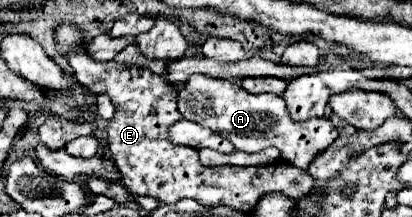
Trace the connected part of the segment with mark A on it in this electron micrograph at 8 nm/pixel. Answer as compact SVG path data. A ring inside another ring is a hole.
M201 74L191 76L189 82L179 90L177 106L185 120L211 128L213 132L227 138L237 150L261 152L273 146L281 152L281 156L289 164L301 170L307 170L311 160L337 140L337 128L329 118L311 118L309 122L295 122L289 114L283 96L277 94L255 96L243 90L239 84L207 78Z

